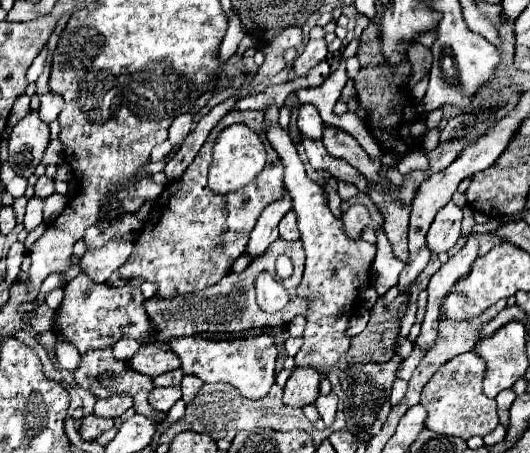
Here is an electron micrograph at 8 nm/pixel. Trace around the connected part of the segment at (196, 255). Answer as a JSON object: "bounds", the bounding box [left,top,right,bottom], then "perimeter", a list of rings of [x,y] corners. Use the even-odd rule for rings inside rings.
{"bounds":[119,111,285,301],"perimeter":[[[229,111],[213,127],[205,145],[195,155],[193,163],[185,169],[185,173],[179,179],[169,181],[159,199],[153,203],[151,215],[143,223],[143,229],[135,239],[129,259],[119,267],[121,279],[151,281],[157,285],[155,297],[171,301],[175,297],[211,287],[231,271],[233,261],[247,249],[249,233],[255,227],[255,221],[261,215],[263,207],[279,199],[279,195],[283,195],[285,191],[283,161],[279,159],[277,151],[269,145],[265,129],[267,121],[263,111]],[[231,123],[245,123],[251,131],[255,131],[261,137],[267,149],[267,165],[253,185],[247,185],[233,193],[219,195],[209,191],[209,187],[205,185],[205,175],[207,165],[211,163],[211,147],[219,131],[223,131],[223,127],[229,127]]]}

